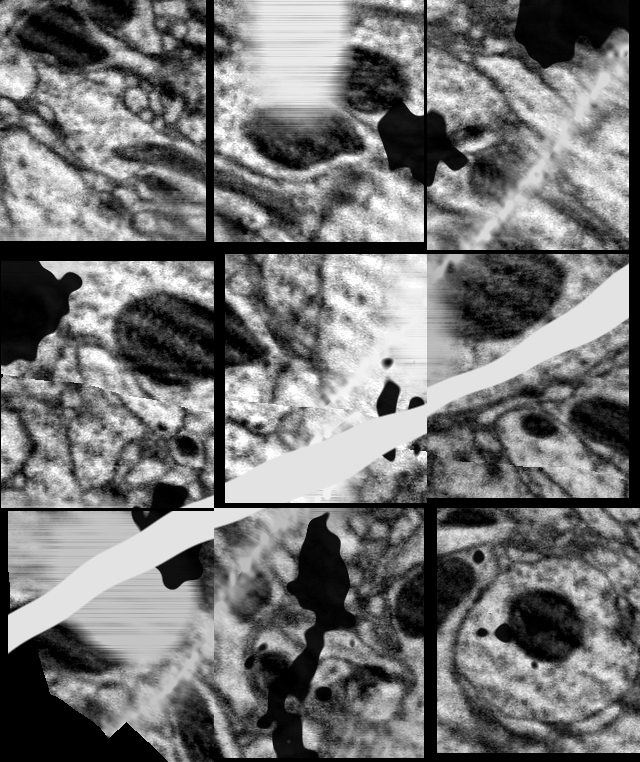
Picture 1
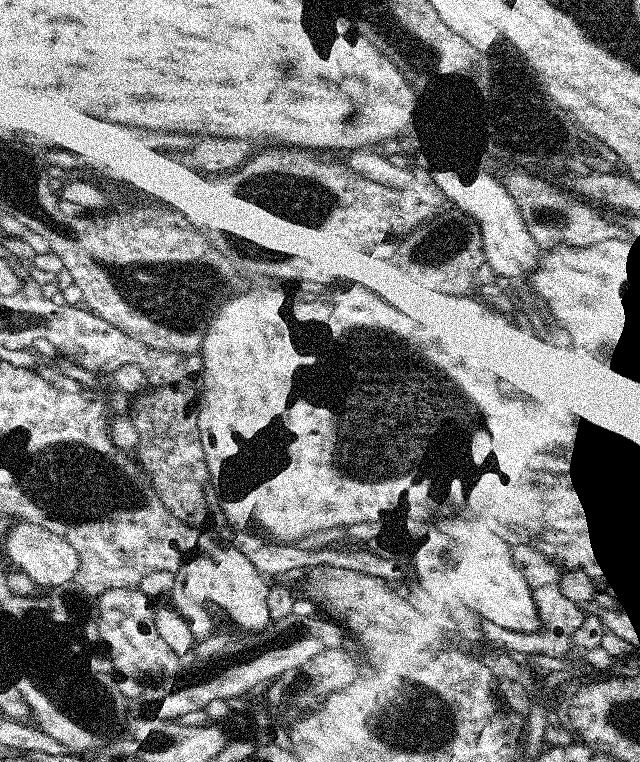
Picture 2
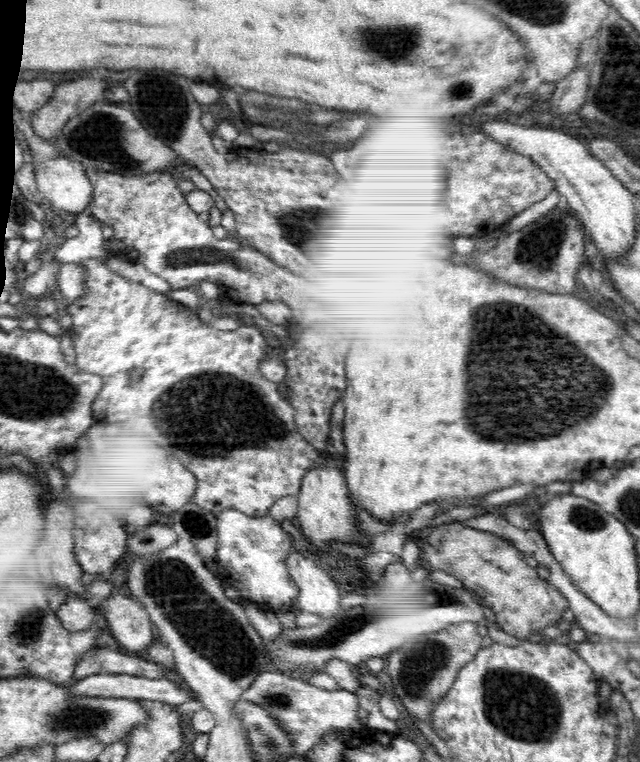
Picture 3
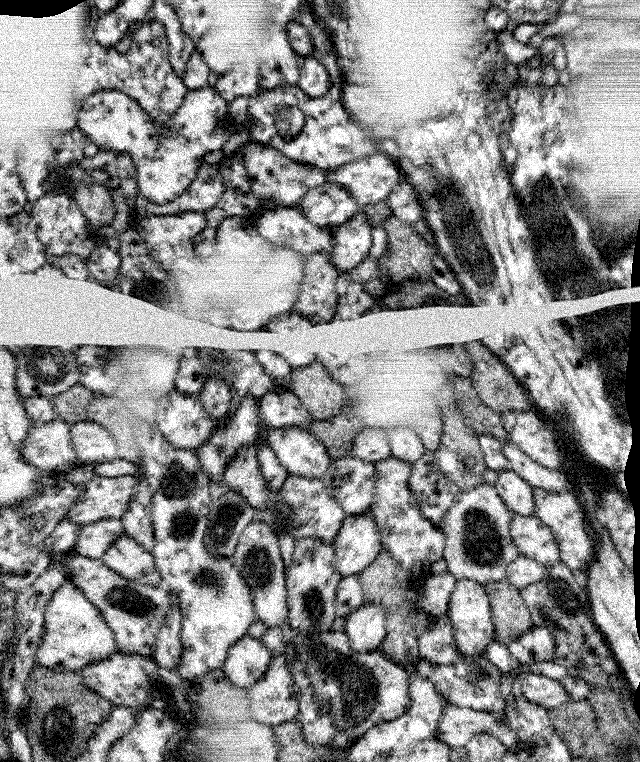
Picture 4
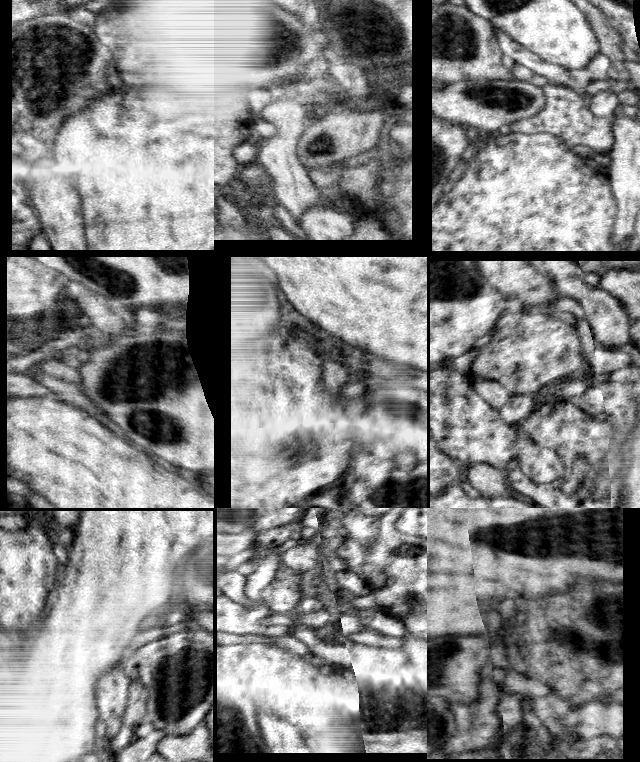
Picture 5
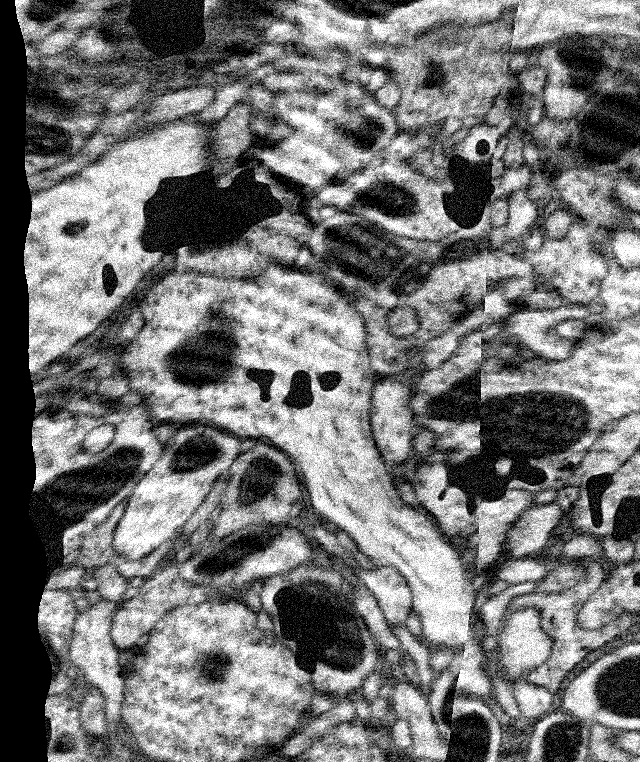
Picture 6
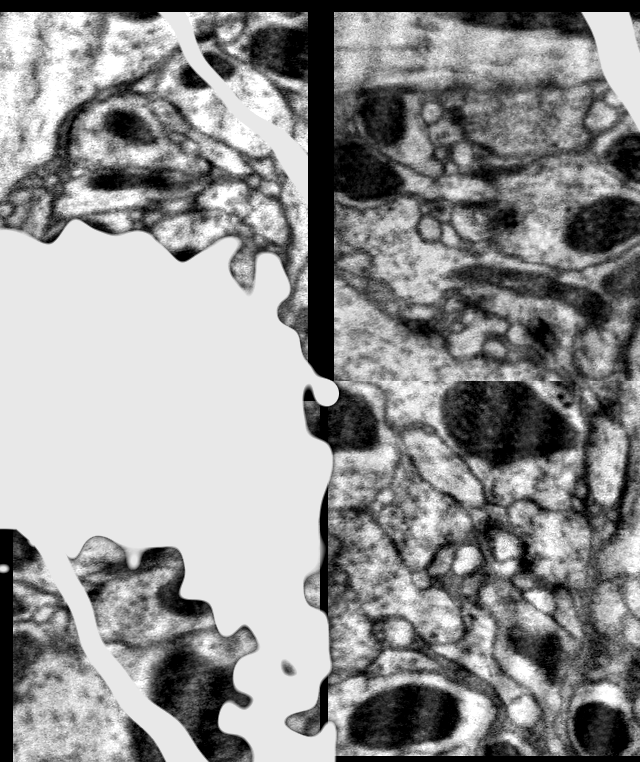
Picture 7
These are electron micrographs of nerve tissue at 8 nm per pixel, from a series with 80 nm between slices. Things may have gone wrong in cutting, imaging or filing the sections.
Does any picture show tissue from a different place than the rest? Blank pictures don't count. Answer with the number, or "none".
4

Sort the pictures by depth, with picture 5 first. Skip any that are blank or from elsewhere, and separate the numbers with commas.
5, 6, 7, 1, 3, 2

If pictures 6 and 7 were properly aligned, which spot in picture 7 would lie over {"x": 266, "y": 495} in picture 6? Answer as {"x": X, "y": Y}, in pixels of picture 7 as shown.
{"x": 117, "y": 142}

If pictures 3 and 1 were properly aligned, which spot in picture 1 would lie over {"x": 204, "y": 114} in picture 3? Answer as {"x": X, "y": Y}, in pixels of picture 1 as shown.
{"x": 158, "y": 10}

